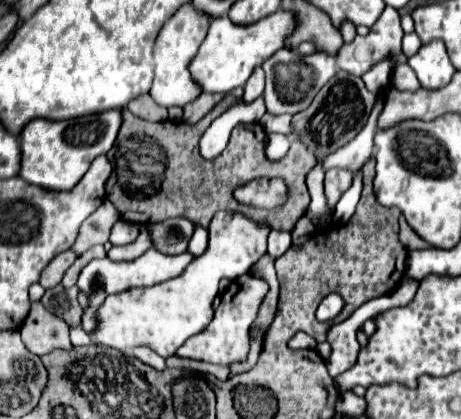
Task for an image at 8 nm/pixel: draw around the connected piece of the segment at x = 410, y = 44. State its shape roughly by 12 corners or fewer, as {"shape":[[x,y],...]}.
{"shape":[[416,33],[404,35],[402,49],[412,57],[420,49],[420,37]]}

